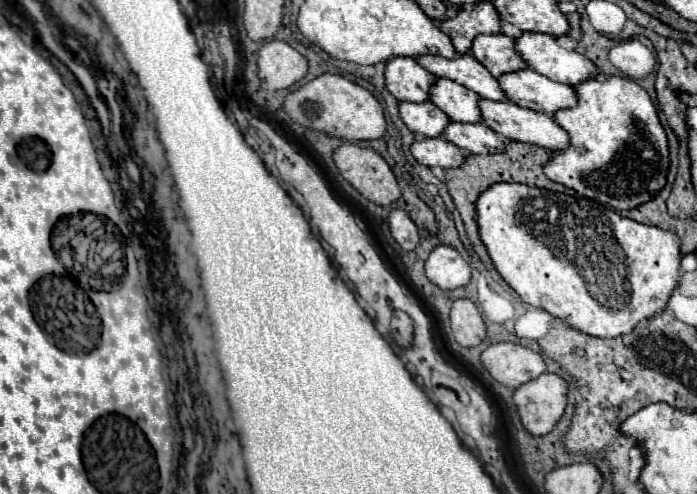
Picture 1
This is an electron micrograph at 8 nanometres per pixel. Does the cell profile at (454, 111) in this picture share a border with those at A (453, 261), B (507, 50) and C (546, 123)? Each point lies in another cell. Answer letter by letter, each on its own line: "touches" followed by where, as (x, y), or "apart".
A: apart
B: apart
C: touches (480, 110)

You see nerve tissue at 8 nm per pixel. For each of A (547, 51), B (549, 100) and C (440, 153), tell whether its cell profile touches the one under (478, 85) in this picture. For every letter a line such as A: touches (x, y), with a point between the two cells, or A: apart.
A: apart
B: touches (502, 89)
C: apart

